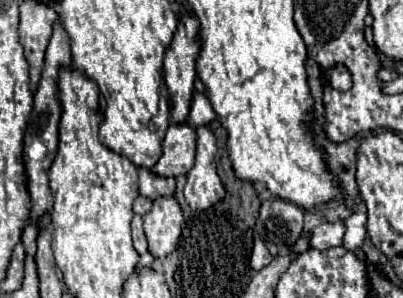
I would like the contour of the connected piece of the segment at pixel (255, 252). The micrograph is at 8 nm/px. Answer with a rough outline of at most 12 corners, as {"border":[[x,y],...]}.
{"border":[[254,239],[252,269],[260,271],[272,261],[262,239]]}

